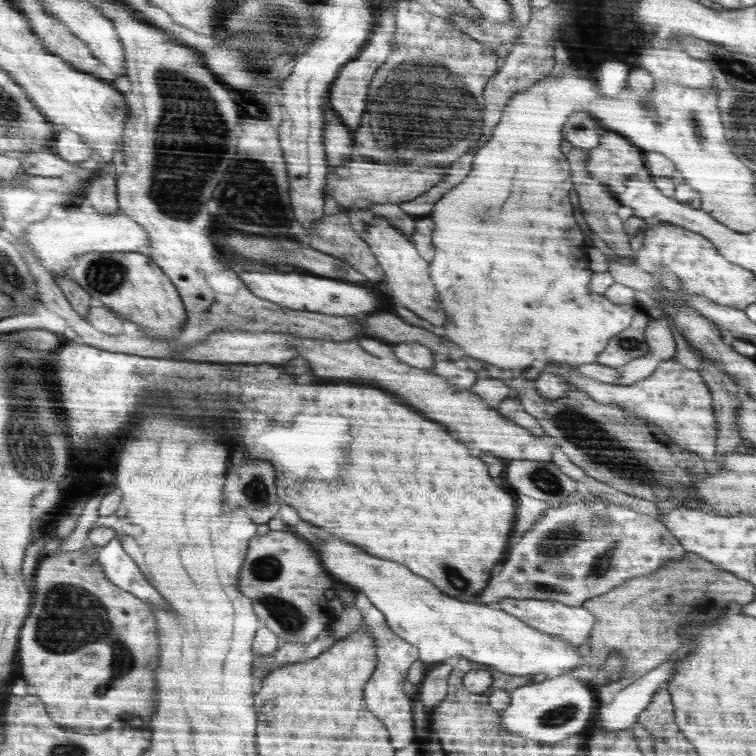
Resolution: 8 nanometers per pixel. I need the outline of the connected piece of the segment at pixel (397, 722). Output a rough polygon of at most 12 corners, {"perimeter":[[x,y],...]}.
{"perimeter":[[374,606],[359,610],[378,638],[378,674],[365,686],[394,746],[414,738],[410,698],[402,690],[413,643],[390,630]]}

